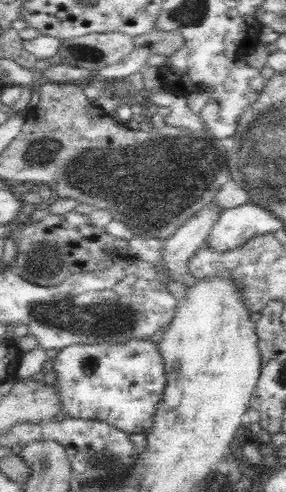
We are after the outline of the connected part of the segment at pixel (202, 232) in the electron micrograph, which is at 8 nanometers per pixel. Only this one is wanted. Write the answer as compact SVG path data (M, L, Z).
M213 200L204 204L166 240L161 255L174 280L180 280L182 284L189 287L197 283L197 278L190 274L188 258L204 244L223 210L224 208L219 208Z

